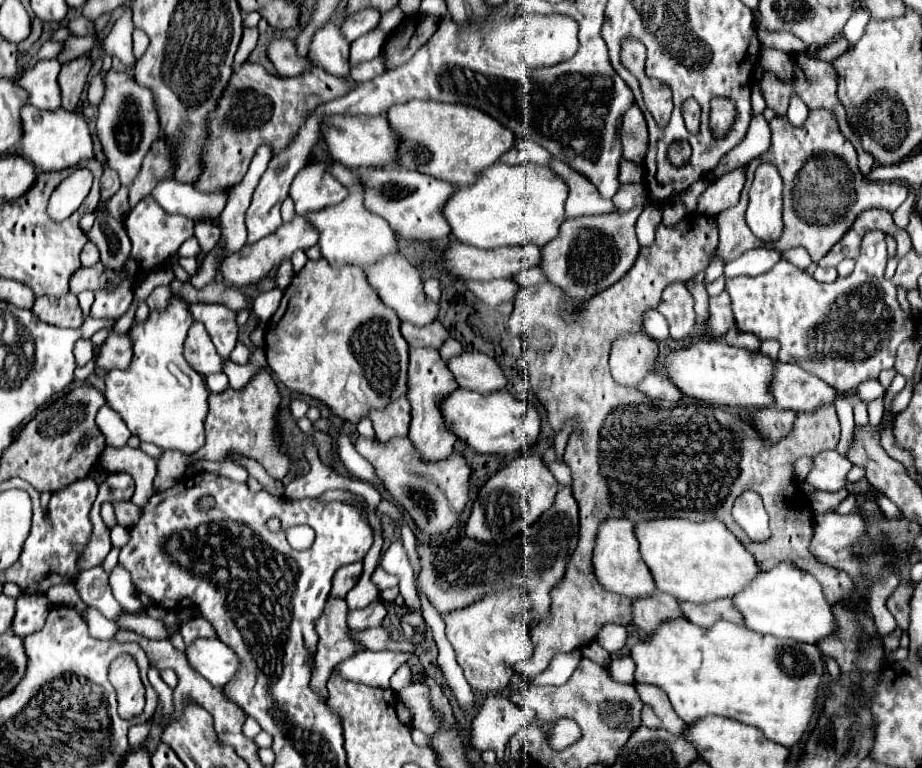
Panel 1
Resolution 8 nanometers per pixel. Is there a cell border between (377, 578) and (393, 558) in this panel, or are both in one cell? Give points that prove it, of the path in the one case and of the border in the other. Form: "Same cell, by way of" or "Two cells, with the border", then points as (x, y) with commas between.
Two cells, with the border (379, 565), (382, 566), (382, 568), (384, 568), (386, 572), (389, 572), (390, 574), (393, 574), (394, 576), (398, 577), (398, 587)

